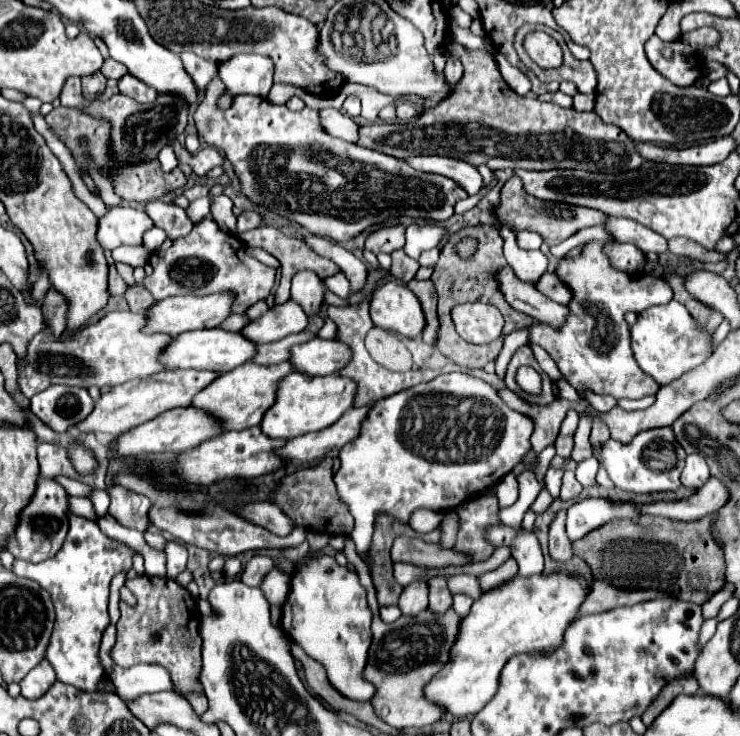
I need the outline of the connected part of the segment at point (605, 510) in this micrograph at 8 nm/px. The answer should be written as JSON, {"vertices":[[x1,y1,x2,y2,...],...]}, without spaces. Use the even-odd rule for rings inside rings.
{"vertices":[[585,499,567,509,567,537,569,541,577,541,617,519,639,519,641,513,637,505,621,505,605,499]]}

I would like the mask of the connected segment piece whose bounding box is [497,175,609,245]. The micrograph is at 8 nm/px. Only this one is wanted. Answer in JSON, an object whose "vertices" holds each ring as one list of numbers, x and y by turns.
{"vertices":[[513,175,501,189,501,201,497,207,497,215,503,223,503,227,513,227,515,231,521,229,533,229,537,233,541,233,543,241,547,245,557,245,561,241,565,241,567,237,575,235,579,229,585,227,593,227,593,225,605,225,609,215,595,211,595,209,587,209,587,207,573,207,573,205,565,205,565,203,555,203,555,201,537,201,535,197,529,197,523,187,521,187,521,177]]}

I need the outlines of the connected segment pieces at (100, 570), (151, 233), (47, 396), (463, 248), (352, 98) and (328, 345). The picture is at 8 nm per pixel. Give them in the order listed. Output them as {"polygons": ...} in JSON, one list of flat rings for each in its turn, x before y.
{"polygons":[[[69,515,67,539,53,559,41,563,27,563,17,559,13,563,13,573,17,577,37,581,45,591,49,591,55,605,57,621,51,643,47,647,47,659,53,665,59,681,69,683,81,691,97,689,97,683,103,677,103,667,99,665,97,651,101,635,109,625,109,583,117,571,131,569,131,555,133,549,103,535,95,521]],[[151,227,145,235,143,235,143,245,149,249,149,251,155,251,157,247,161,247,163,243,163,231,159,227]],[[51,385,31,397,31,411,55,431,67,431,93,411,95,401,85,387]],[[463,237,463,239,455,245,455,253,457,253,461,259,471,259,475,251,477,251,477,239,475,239,475,237]],[[347,95,342,109,349,117,359,117,359,111,361,111,361,99,357,95]],[[311,339,301,345,291,347,289,363,293,365,295,371,307,373,307,375,333,375,341,365,349,361,349,349,345,345,337,343,335,339,325,341,325,339]]]}

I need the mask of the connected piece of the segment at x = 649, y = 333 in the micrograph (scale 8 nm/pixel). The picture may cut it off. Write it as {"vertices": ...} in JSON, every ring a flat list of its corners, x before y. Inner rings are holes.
{"vertices":[[677,301,653,305,641,311,635,325,631,327,631,347,639,367,659,385,669,385,683,373,699,367,711,355,709,335,697,329,689,311]]}

